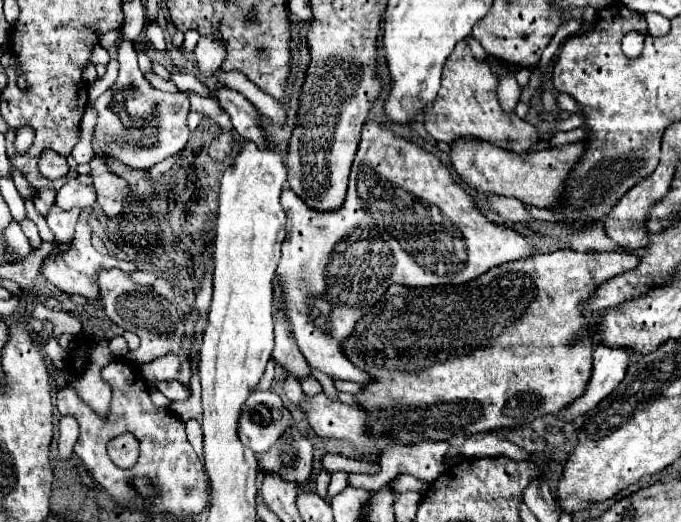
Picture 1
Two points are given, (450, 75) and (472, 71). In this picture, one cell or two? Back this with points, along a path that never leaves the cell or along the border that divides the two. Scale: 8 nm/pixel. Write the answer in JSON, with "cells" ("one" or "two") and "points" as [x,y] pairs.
{"cells":"one","points":[[461,75]]}

